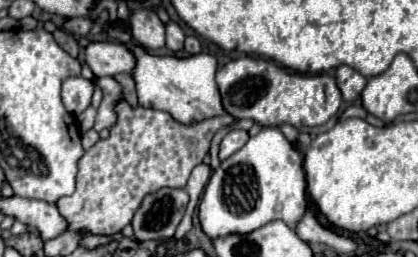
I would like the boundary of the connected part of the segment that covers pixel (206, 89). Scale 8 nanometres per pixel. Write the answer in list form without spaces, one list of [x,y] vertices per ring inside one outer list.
[[[130,45],[132,53],[136,53],[136,69],[132,77],[136,81],[138,101],[142,107],[160,109],[170,113],[180,123],[202,121],[208,117],[224,115],[224,107],[220,103],[220,93],[216,89],[216,59],[208,53],[198,53],[192,57],[156,57],[148,55],[142,47]]]

